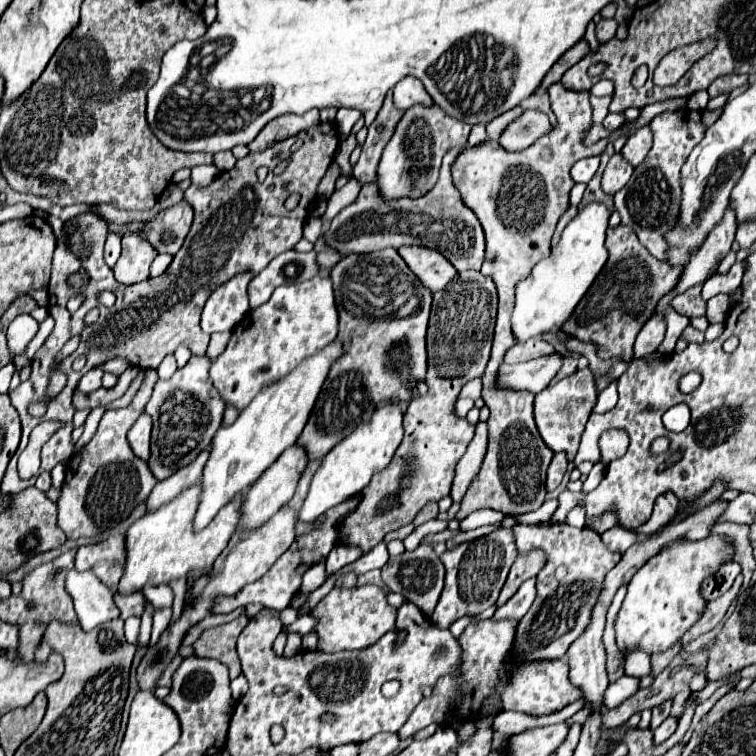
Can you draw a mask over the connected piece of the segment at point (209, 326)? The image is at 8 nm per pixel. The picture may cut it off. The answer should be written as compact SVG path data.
M241 273L219 289L215 289L201 313L201 329L205 333L217 331L233 331L233 327L249 313L249 299L247 299L247 285L253 275Z

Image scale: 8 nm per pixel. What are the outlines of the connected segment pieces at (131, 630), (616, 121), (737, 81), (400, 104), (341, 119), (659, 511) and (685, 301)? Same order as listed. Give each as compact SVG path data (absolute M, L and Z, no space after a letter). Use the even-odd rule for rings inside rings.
M129 617L125 621L125 637L129 643L137 643L137 637L139 637L139 617Z
M610 112L606 116L603 124L609 132L613 132L615 131L615 129L618 129L619 127L621 127L621 125L624 125L625 123L627 123L627 121L628 120L625 119L623 112L621 113L611 113ZM609 120L611 120L610 123L609 123Z
M733 75L733 77L719 77L717 81L713 81L713 85L709 85L707 93L709 97L717 97L721 93L731 93L733 89L741 87L747 83L747 75Z
M407 75L393 89L393 105L397 109L405 111L405 109L409 109L411 105L417 105L417 103L433 105L433 101L425 93L425 87L421 85L421 81L417 77L413 77L413 75Z
M339 109L339 111L337 111L337 119L335 119L335 121L337 121L337 135L341 141L347 139L351 127L353 127L361 117L363 117L363 113L361 113L361 111L357 113L357 109Z
M671 492L659 496L654 504L649 520L643 525L632 529L637 534L651 535L675 517L679 511L680 500Z
M701 285L687 289L685 293L677 295L673 301L673 307L687 317L699 317L705 315L705 301L701 299Z

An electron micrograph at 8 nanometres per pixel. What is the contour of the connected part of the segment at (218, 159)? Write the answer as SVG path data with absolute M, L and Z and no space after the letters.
M219 151L219 153L215 155L215 161L213 161L213 165L219 167L219 171L227 171L227 169L231 169L235 163L237 163L237 159L235 159L235 155L233 155L231 151Z

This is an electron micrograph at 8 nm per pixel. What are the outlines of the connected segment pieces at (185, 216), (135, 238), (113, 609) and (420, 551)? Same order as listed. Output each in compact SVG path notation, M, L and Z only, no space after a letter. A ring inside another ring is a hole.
M181 201L147 223L147 237L149 241L153 241L153 245L157 245L159 253L175 255L181 249L183 239L187 237L191 225L193 207Z
M128 233L121 239L122 252L113 267L117 281L131 285L149 277L149 267L157 257L157 249L145 239L145 235Z
M75 569L67 577L69 595L75 601L75 613L83 631L113 621L119 617L119 609L113 601L113 591L93 573L77 573Z
M421 543L413 551L405 551L401 555L389 557L389 561L381 569L381 573L383 573L383 583L389 587L389 591L401 593L409 601L413 601L423 613L427 613L427 615L433 613L433 609L441 597L441 591L443 591L445 571L443 571L441 559L435 555L435 551L427 543Z

